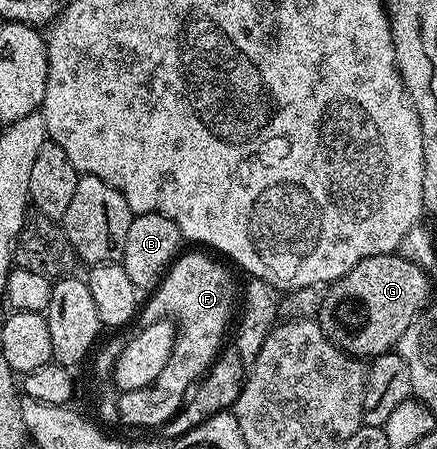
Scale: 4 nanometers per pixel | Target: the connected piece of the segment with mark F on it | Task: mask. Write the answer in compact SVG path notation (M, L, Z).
M197 248L189 249L177 255L175 261L165 271L165 277L156 290L148 295L151 309L177 314L177 318L175 317L176 325L179 327L177 343L173 346L167 364L163 364L163 372L159 372L159 376L155 376L155 380L147 384L147 388L127 390L121 394L124 399L121 411L128 419L126 427L161 428L165 422L171 420L184 405L191 387L205 377L210 366L221 354L223 350L221 341L225 338L225 329L228 328L232 318L234 321L233 297L237 294L237 298L239 294L238 288L236 290L233 287L234 271L212 253L202 252Z

